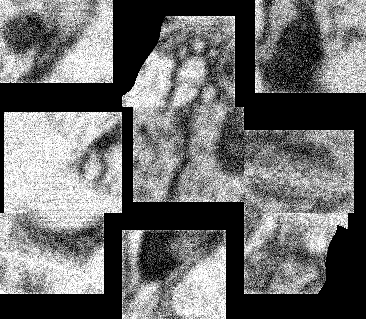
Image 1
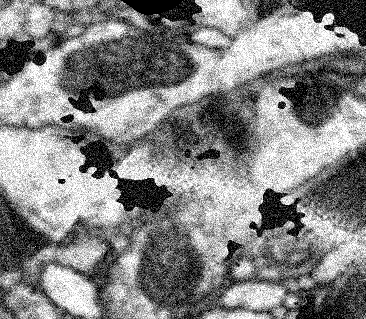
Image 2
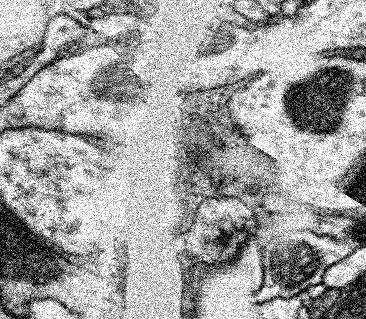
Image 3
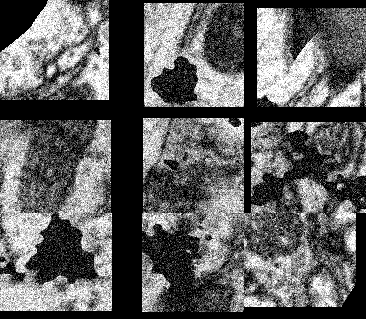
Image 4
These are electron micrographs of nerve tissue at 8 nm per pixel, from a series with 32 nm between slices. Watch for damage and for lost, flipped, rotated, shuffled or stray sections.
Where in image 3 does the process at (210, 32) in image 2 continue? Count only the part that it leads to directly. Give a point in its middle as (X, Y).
(253, 10)

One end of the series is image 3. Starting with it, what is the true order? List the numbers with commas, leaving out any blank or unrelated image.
3, 4, 2, 1

